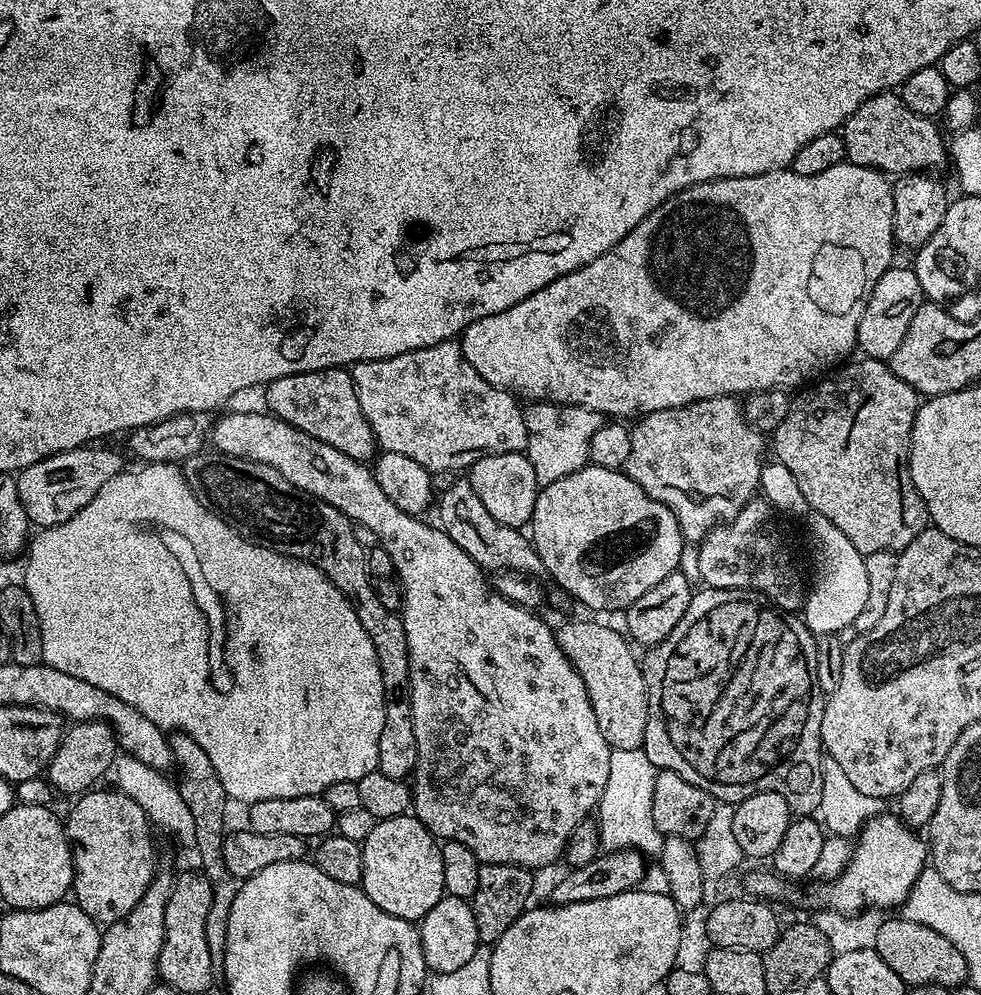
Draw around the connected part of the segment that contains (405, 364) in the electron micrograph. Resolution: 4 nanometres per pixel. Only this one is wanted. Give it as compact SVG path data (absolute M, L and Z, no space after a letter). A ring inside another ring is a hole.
M456 340L438 342L429 348L410 350L385 360L364 360L351 365L350 371L358 394L358 406L362 406L366 422L370 422L377 445L383 451L414 458L418 466L431 473L467 470L483 456L527 449L528 431L521 401L510 392L490 386L490 382L486 382L470 362L466 362Z

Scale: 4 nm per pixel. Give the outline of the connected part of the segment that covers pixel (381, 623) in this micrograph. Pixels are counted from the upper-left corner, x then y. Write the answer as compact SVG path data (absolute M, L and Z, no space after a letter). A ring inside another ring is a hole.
M205 450L189 456L183 461L182 471L190 490L198 498L200 504L206 505L218 518L222 518L234 529L241 540L249 540L253 546L263 545L282 556L290 556L293 560L305 560L313 564L336 589L347 598L351 611L358 614L358 622L362 622L362 630L370 634L370 642L374 642L374 654L378 654L378 666L382 674L384 698L384 725L382 738L378 738L378 762L376 767L379 772L386 774L386 778L407 781L416 771L416 755L418 746L414 742L414 726L412 725L412 705L408 699L408 683L410 682L410 666L408 665L408 647L406 646L406 630L403 619L396 616L380 601L376 593L377 585L368 570L368 554L363 546L354 538L353 523L346 514L342 514L334 506L322 502L318 498L309 496L307 492L298 492L296 487L276 468L263 464L257 460L243 460L226 456L223 452Z

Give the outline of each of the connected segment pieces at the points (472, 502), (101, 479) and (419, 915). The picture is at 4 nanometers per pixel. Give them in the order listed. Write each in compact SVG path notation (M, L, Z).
M457 479L456 484L450 486L450 490L439 493L438 508L439 504L439 527L443 528L447 536L454 538L454 542L458 542L458 546L462 546L462 550L466 550L466 554L470 554L470 558L474 558L474 562L480 568L492 574L521 572L522 575L533 578L544 572L544 563L542 558L538 558L531 539L521 529L502 526L498 518L493 518L486 511L486 506L482 506L482 501L478 494L474 494L467 479Z
M85 446L66 450L46 458L42 462L34 462L34 466L20 469L16 476L18 498L22 502L22 510L26 510L29 525L37 529L53 528L78 514L98 490L102 490L105 482L110 482L114 474L125 471L124 460L112 448L104 446Z
M415 815L391 816L371 825L368 837L363 837L364 893L386 914L394 914L403 920L419 922L444 895L446 856L440 853L441 845L435 836L422 826Z

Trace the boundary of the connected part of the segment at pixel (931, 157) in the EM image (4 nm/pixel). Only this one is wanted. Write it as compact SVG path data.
M879 92L870 97L844 121L844 154L849 164L877 168L885 174L931 173L949 163L945 137L940 137L935 119L914 114L895 92Z

